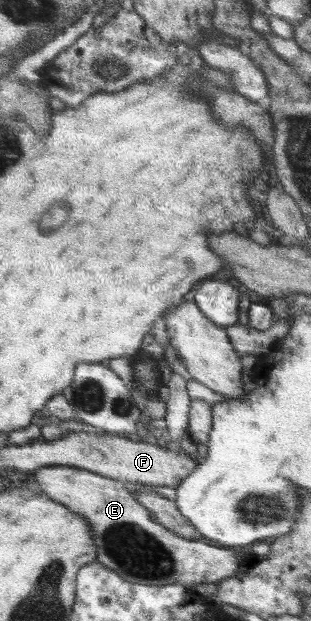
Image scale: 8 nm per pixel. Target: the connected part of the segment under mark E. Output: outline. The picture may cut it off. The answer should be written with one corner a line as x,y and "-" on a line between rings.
46,466
35,472
35,483
41,488
43,494
53,500
77,512
90,524
90,531
93,532
93,541
97,545
98,559
100,564
111,568
111,571
118,572
123,579
131,583
173,585
181,583
191,588
197,583
217,583
225,578
230,578
237,571
239,557
235,551
225,547
209,545
207,541
197,539
186,539
177,533
163,527
157,519
152,517
151,511
143,507
138,500
127,490
124,483
117,480
98,475
97,473
75,468
74,466

